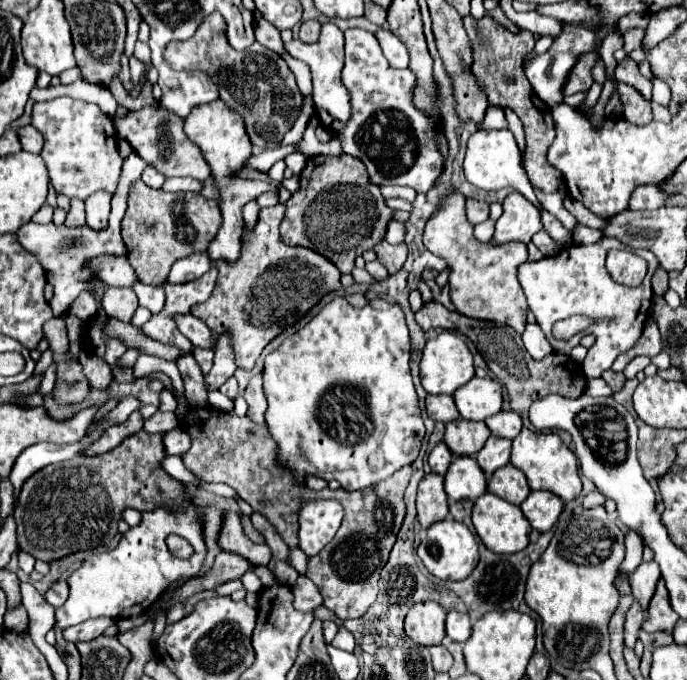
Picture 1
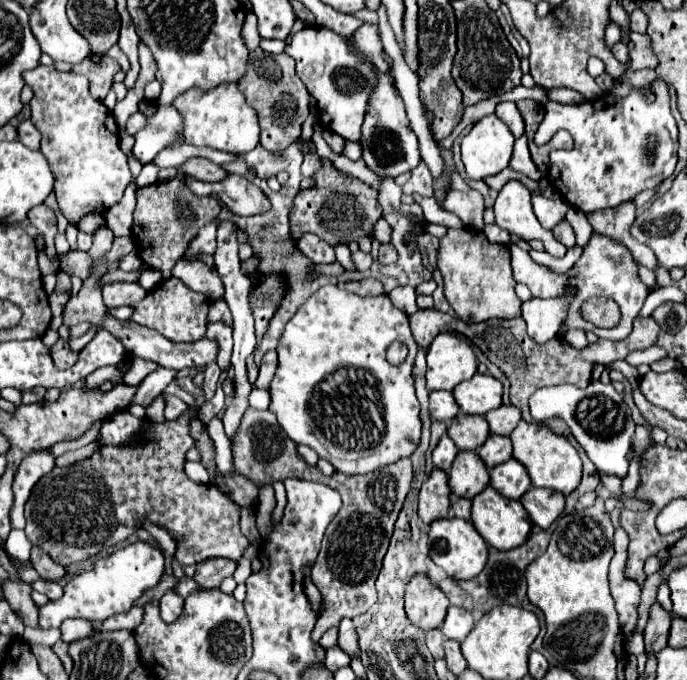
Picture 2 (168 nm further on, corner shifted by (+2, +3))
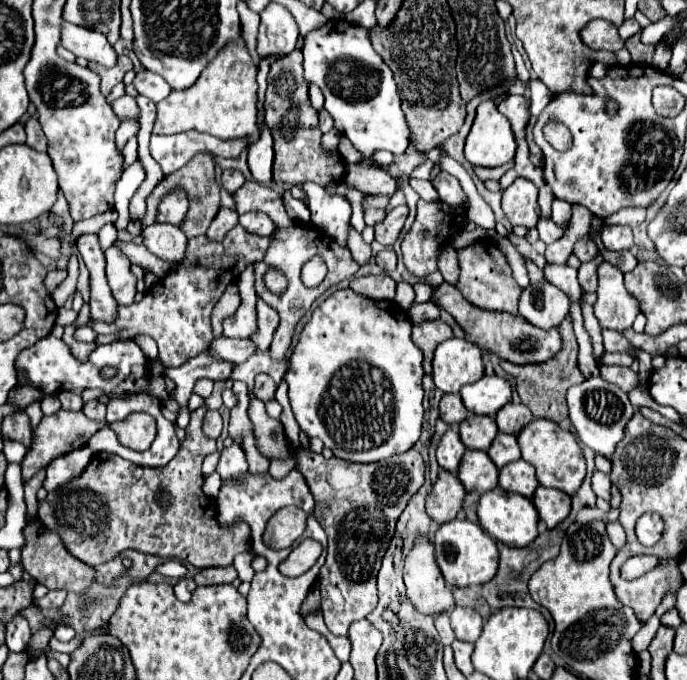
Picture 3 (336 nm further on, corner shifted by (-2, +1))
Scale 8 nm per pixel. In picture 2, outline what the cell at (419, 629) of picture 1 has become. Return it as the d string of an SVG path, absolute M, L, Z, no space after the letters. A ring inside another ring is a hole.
M415 574L405 586L405 612L409 620L423 628L439 628L449 608L447 596L425 574Z

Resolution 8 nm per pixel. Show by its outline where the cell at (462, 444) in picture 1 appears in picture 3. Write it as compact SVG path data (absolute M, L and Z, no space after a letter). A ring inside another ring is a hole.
M469 414L461 424L459 424L459 436L461 442L469 450L487 450L497 436L497 424L491 416L477 416Z

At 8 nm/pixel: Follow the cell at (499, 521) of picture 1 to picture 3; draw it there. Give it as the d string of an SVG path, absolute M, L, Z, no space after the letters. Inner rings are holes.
M495 488L487 494L481 496L479 502L479 524L481 528L495 540L507 544L507 546L527 546L537 538L537 522L539 522L539 514L533 506L533 502L521 494L515 492L505 492L503 488Z

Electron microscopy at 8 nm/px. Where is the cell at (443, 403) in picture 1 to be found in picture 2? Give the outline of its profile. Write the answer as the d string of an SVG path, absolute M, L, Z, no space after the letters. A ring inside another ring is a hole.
M445 390L431 392L429 394L429 412L431 412L433 420L451 422L459 412L459 404L455 402L451 392L445 392Z

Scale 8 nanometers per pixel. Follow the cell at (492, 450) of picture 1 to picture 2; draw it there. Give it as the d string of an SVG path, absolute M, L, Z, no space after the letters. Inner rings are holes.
M491 434L491 436L487 438L487 442L479 448L479 456L481 456L481 460L483 460L489 468L495 468L497 464L507 462L507 460L513 456L511 438L509 438L509 436Z

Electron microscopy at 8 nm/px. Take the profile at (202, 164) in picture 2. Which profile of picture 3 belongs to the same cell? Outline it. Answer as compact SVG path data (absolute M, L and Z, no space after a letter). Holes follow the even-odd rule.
M223 170L223 174L221 174L221 186L229 194L233 194L235 190L239 190L243 186L243 182L245 182L245 176L239 170Z

